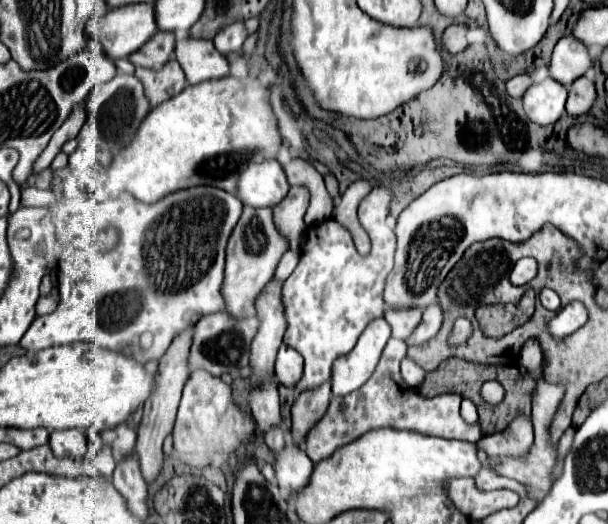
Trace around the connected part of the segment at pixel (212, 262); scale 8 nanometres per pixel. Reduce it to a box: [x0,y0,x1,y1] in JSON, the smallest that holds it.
[20,173,242,363]

